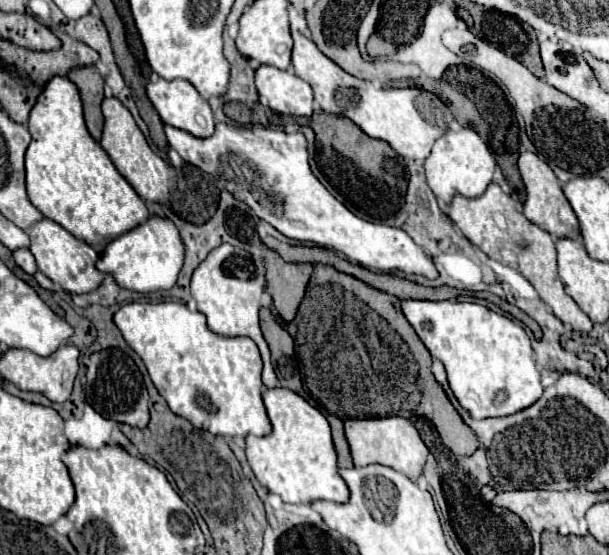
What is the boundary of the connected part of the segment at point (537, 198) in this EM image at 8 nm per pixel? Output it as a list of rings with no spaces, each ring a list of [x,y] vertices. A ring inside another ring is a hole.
[[[523,151],[519,155],[519,163],[517,165],[519,165],[519,171],[521,171],[523,183],[527,187],[527,201],[525,201],[525,209],[523,209],[527,219],[537,223],[539,227],[549,231],[551,235],[567,237],[567,239],[577,239],[579,237],[579,221],[575,217],[567,197],[563,195],[559,179],[555,177],[553,169],[545,161],[541,161],[535,153],[531,153],[531,151]]]

